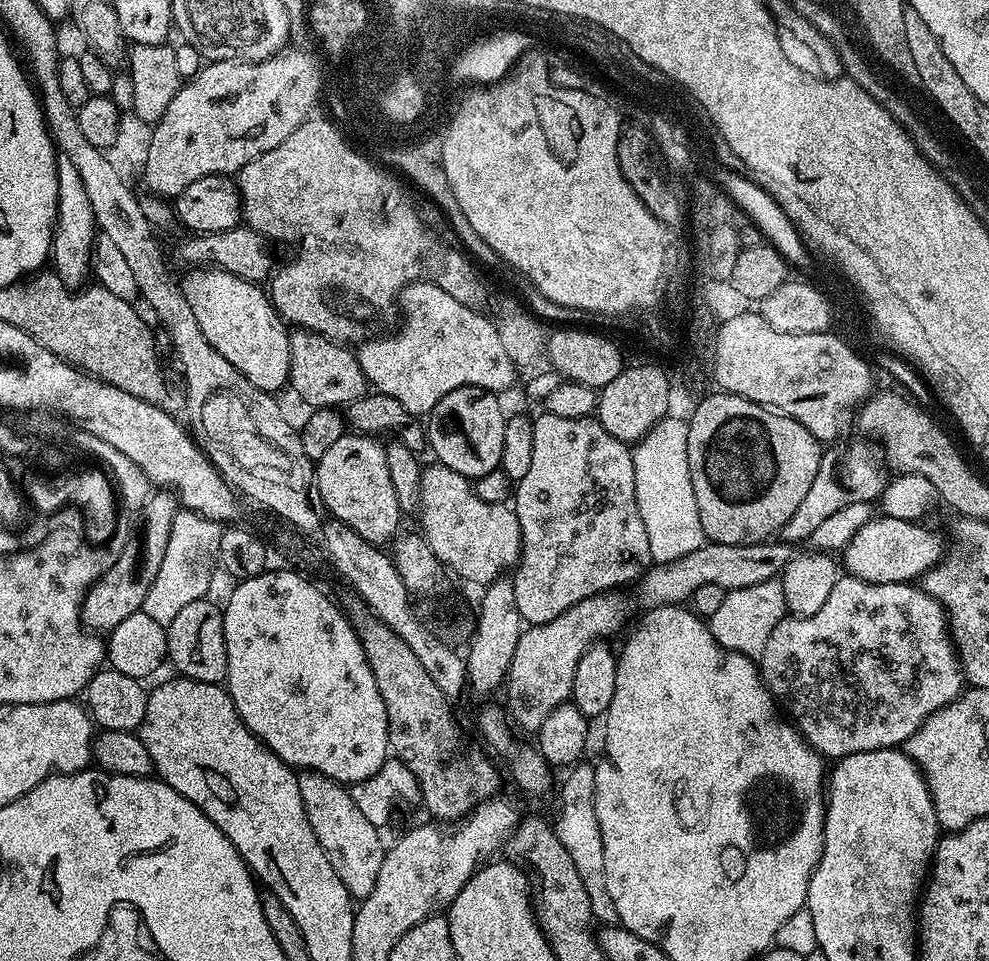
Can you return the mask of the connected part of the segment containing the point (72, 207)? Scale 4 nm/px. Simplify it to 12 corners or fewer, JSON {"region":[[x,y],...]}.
{"region":[[57,155],[50,264],[65,286],[89,279],[98,229],[74,162]]}

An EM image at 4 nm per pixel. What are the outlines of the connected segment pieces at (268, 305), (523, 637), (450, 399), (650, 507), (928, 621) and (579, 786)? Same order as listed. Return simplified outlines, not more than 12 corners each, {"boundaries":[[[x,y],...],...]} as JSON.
{"boundaries":[[[196,266],[180,291],[206,342],[273,394],[290,328],[259,283]],[[620,590],[521,631],[506,681],[516,728],[571,697],[578,658],[623,626]],[[450,390],[426,417],[433,457],[473,482],[499,469],[506,411]],[[665,416],[632,448],[653,561],[706,537],[688,469],[688,420]],[[837,579],[758,667],[825,758],[903,745],[966,687],[944,607]],[[577,762],[554,827],[601,925],[620,924],[606,890],[595,767]]]}

